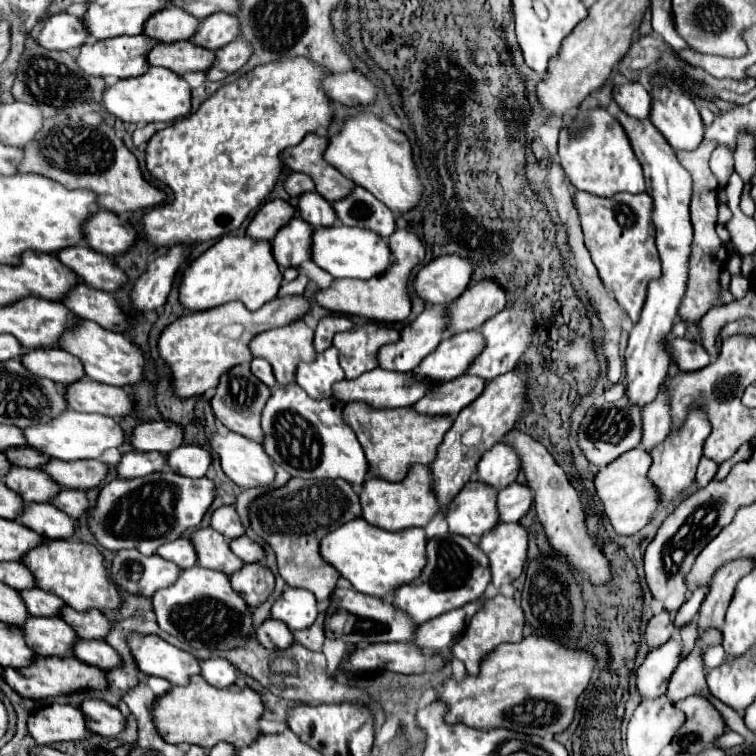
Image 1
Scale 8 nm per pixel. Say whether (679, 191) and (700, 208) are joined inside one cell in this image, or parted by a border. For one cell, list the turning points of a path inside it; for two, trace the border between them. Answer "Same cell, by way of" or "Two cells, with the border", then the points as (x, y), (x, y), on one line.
Two cells, with the border (675, 150), (677, 159), (689, 171), (692, 177), (690, 220), (693, 228), (693, 240), (690, 246), (686, 287)

